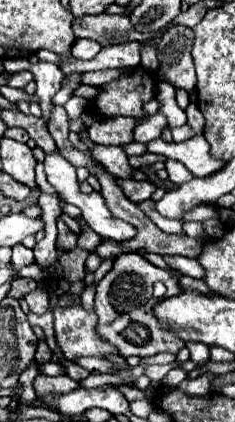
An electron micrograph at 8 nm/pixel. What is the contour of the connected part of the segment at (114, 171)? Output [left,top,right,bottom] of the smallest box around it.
[81,131,132,178]

